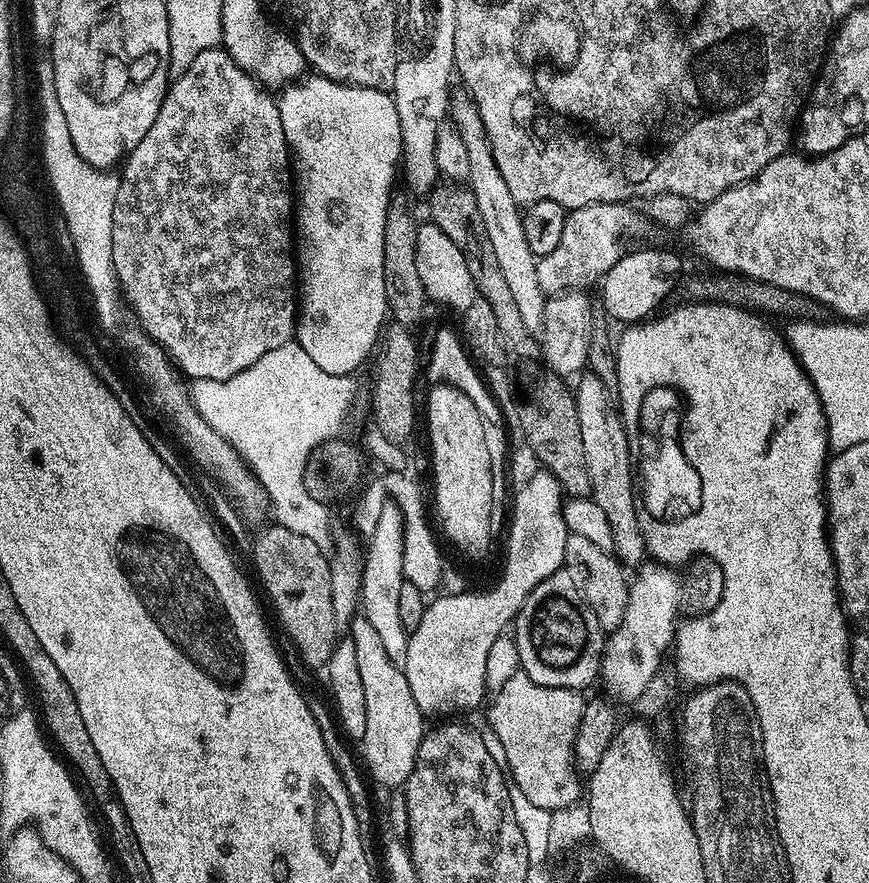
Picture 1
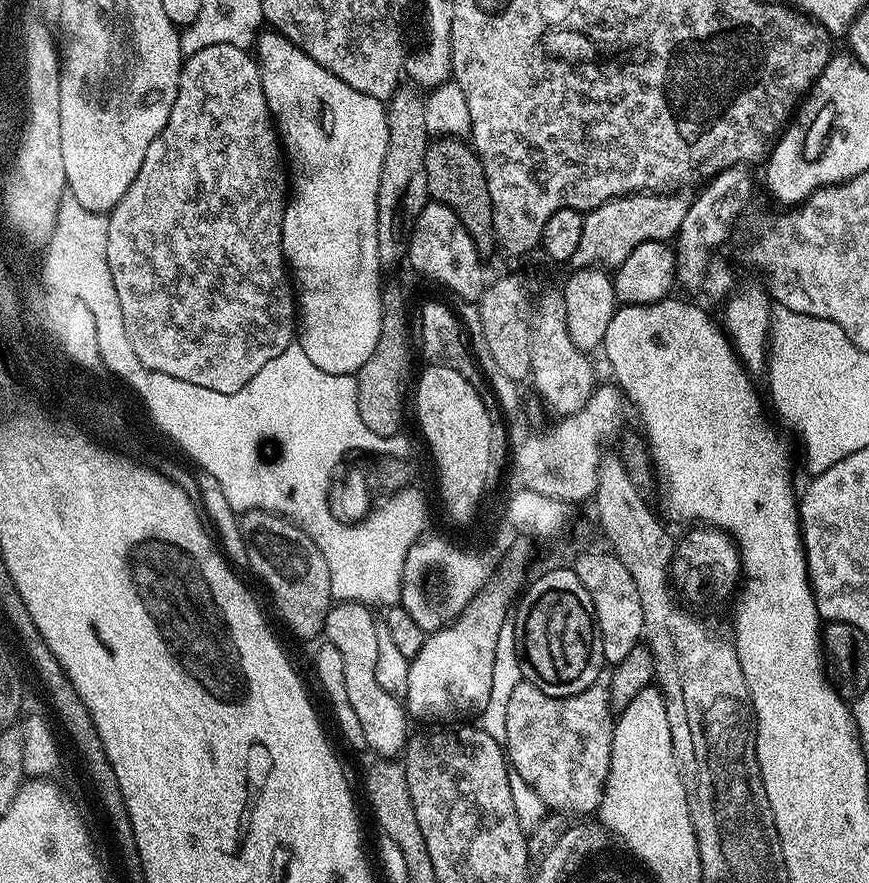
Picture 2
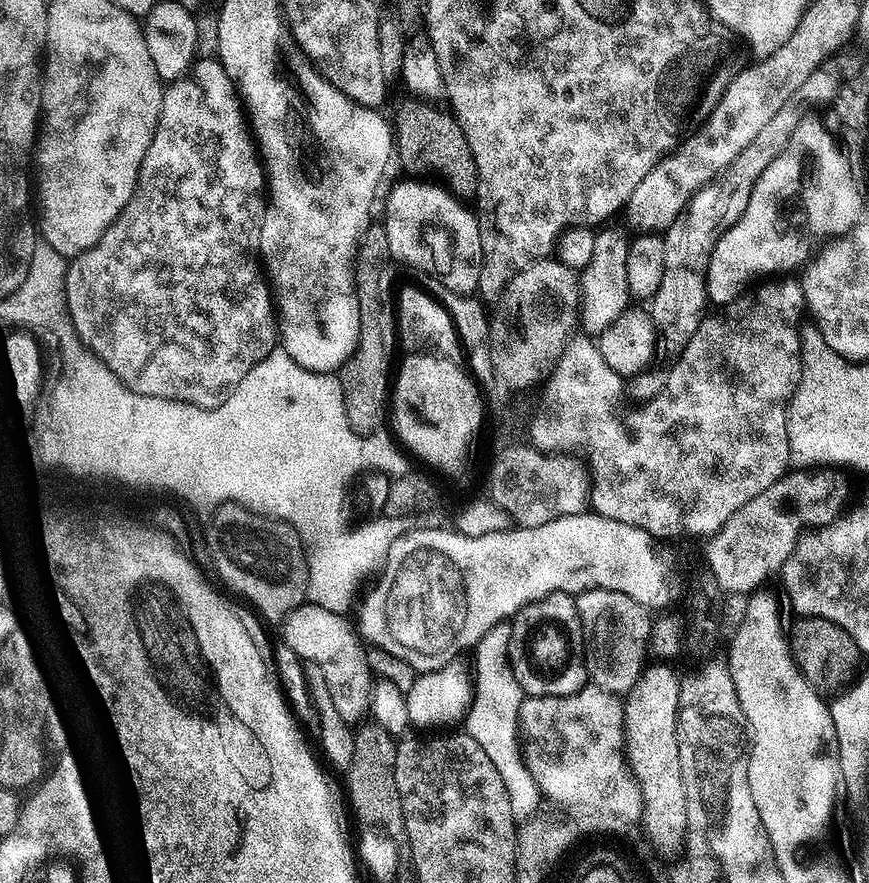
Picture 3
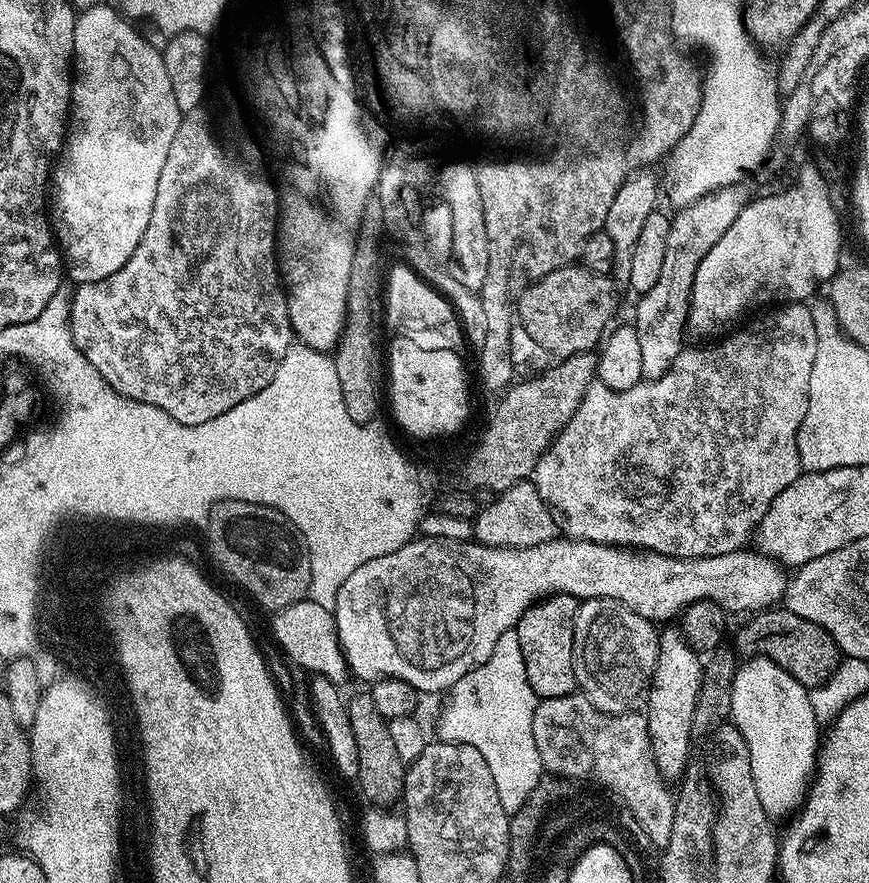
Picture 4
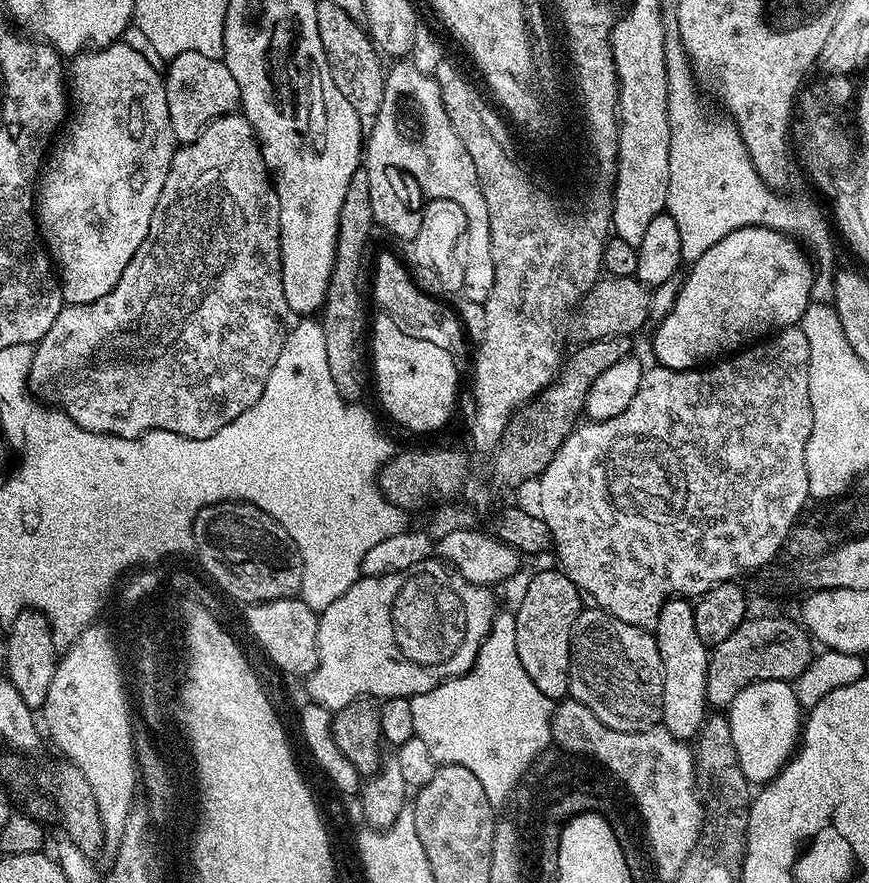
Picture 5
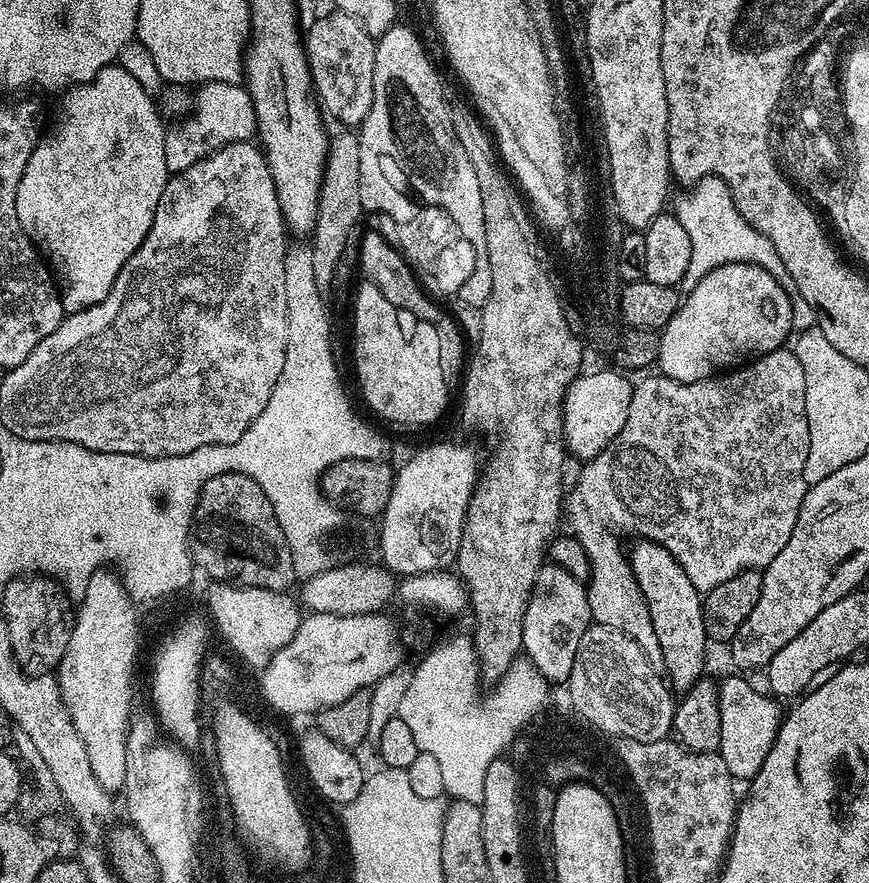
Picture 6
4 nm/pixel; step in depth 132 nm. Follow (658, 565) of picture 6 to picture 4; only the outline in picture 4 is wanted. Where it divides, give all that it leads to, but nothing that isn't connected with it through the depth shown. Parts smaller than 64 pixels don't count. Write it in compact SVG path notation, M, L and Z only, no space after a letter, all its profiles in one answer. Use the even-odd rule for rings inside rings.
M668 626L660 632L660 653L652 675L650 691L647 693L648 737L656 759L656 769L665 780L676 782L683 777L684 769L690 763L688 751L692 748L694 714L700 697L704 665L701 653L695 652L679 627Z

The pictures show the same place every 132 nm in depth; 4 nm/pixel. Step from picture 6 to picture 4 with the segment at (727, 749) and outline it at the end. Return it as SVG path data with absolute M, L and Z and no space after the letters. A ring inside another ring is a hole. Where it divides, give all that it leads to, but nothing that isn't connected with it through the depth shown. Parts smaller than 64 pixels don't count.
M765 656L748 658L737 667L734 686L732 687L731 723L746 738L746 746L750 754L750 770L754 778L754 786L758 794L758 802L762 802L769 817L791 817L804 802L808 795L816 767L820 745L822 743L822 728L816 723L814 709L811 705L809 689L804 688L782 666Z

